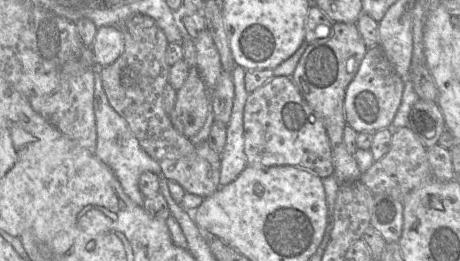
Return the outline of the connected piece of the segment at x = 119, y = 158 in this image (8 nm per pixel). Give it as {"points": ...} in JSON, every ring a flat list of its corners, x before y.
{"points":[[100,68,96,69,94,77,94,113,97,131,97,143,94,153,103,163,110,167,129,198,143,207,144,196,138,187,139,177,145,171,151,171,156,175,161,174,159,162,152,159,141,148,128,123,109,104,103,87]]}

